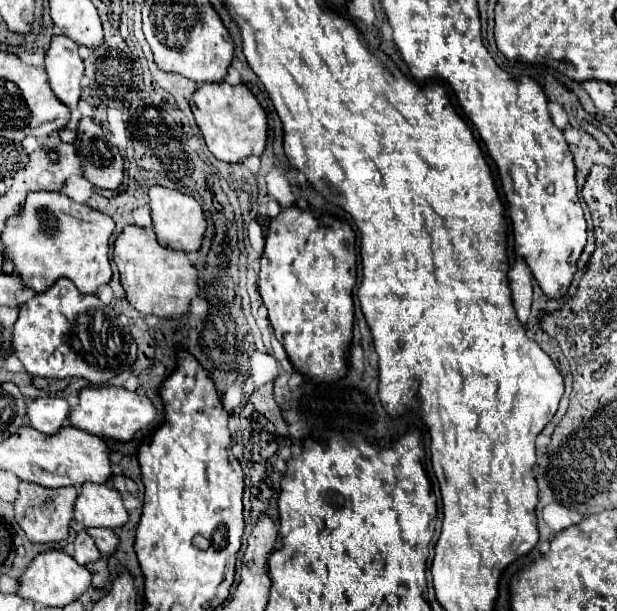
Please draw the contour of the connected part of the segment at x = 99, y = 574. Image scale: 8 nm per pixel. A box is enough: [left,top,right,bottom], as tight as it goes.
[85,556,109,588]

